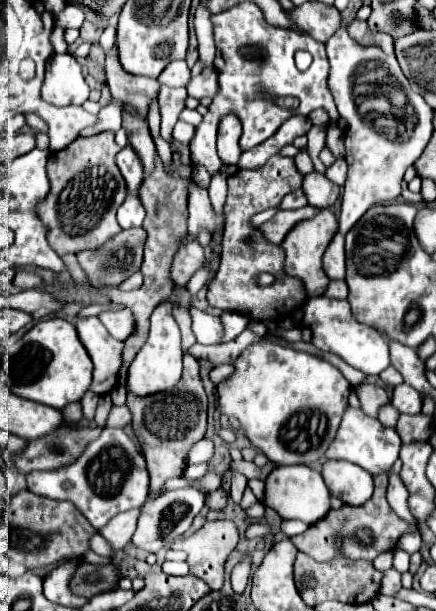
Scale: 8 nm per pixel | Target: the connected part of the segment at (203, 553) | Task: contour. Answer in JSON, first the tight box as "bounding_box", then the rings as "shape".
{"bounding_box":[171,520,239,590],"shape":[[[207,520],[205,528],[197,530],[191,536],[183,536],[179,540],[175,540],[175,544],[171,546],[173,550],[183,550],[187,554],[187,564],[189,564],[189,572],[197,578],[201,578],[211,590],[219,590],[223,586],[223,564],[227,560],[227,556],[233,552],[233,548],[237,546],[239,540],[239,530],[231,520]]]}

